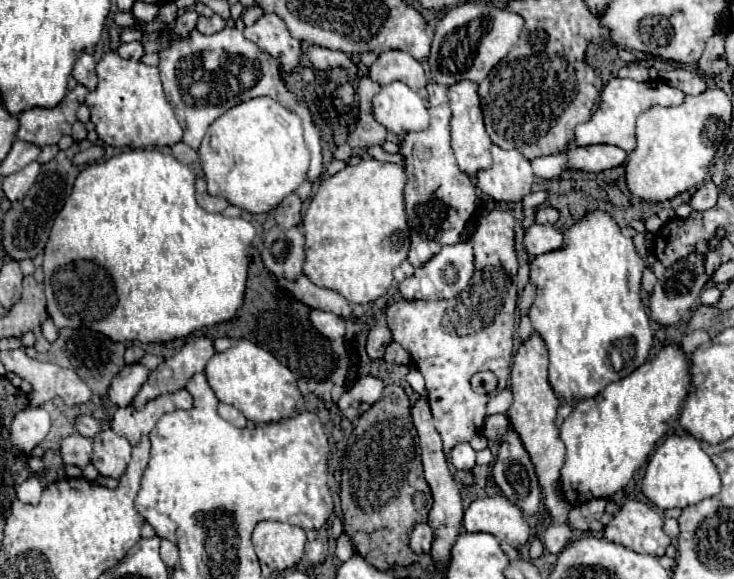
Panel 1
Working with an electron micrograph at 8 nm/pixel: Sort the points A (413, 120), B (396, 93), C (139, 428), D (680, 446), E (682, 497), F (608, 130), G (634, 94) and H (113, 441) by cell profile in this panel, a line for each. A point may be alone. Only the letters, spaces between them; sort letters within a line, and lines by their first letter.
A B
C
D E
F G
H

